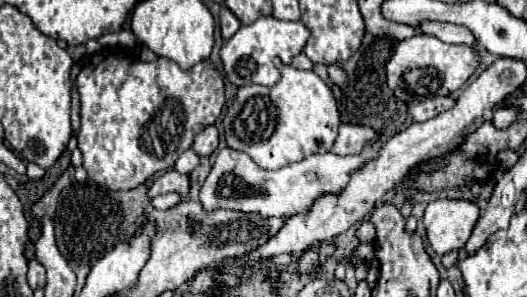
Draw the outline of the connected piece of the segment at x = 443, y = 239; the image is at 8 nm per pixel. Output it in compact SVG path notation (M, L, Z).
M438 199L428 203L422 221L432 249L438 255L444 255L466 245L478 217L480 207L476 201Z

